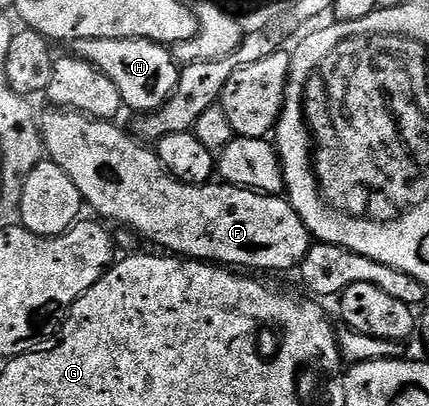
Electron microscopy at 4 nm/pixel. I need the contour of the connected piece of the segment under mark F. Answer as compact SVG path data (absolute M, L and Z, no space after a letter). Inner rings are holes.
M50 111L54 113L41 114L40 124L42 130L42 139L45 145L45 156L49 160L54 161L60 167L64 167L64 171L68 175L68 179L72 179L72 183L76 183L76 187L80 191L83 202L87 206L90 205L99 213L99 218L105 219L107 222L119 221L122 227L133 231L139 238L151 237L158 245L163 245L163 250L169 251L174 255L181 255L187 259L197 259L207 263L218 262L226 267L242 267L238 265L247 265L250 269L290 269L301 266L304 255L308 255L312 244L312 238L308 227L300 219L300 215L292 208L289 200L282 195L271 195L268 193L255 193L253 189L241 189L238 185L227 185L225 183L207 183L205 185L189 185L183 181L178 181L170 176L170 172L162 166L162 160L159 159L157 152L153 148L147 147L141 140L135 139L129 132L125 133L122 129L114 126L113 120L99 121L92 117L87 117L85 113L75 113L73 111Z

